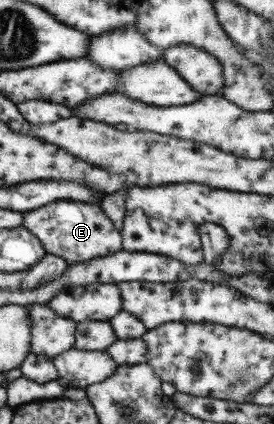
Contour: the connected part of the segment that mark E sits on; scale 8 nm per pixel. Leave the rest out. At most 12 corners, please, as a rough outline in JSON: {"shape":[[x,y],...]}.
{"shape":[[56,200],[22,214],[67,264],[122,250],[99,204]]}

